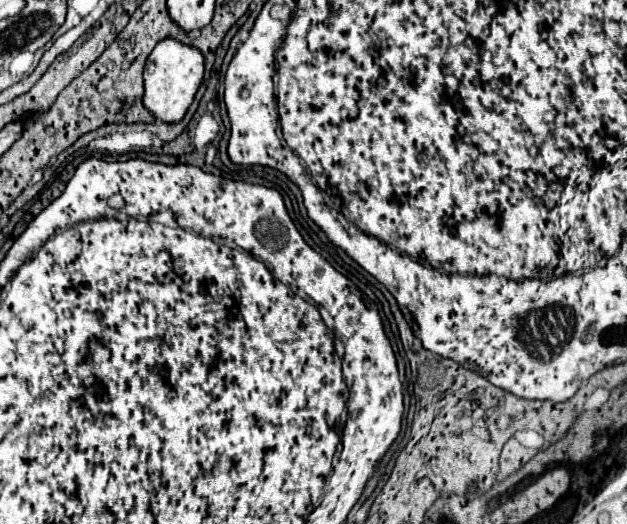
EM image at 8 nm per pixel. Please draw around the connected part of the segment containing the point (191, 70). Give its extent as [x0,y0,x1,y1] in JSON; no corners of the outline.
[143,39,203,123]

